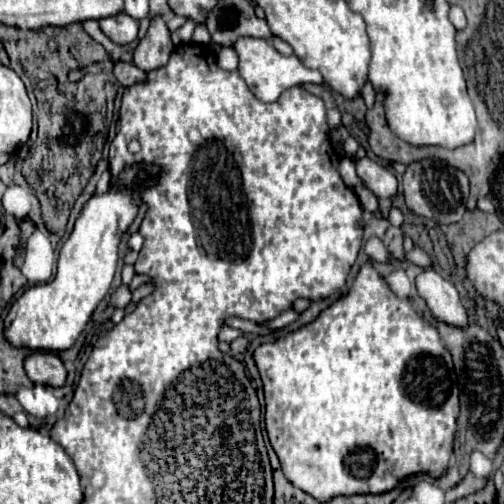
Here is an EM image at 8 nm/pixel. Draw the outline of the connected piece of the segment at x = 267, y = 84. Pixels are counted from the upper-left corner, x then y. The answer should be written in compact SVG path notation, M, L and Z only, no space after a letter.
M240 38L234 44L234 50L238 52L240 58L240 66L238 72L244 78L244 82L248 84L250 92L262 100L262 102L276 102L280 98L280 94L296 84L322 84L322 76L318 70L310 70L304 68L302 62L296 56L284 56L280 54L268 40L256 40L256 38Z

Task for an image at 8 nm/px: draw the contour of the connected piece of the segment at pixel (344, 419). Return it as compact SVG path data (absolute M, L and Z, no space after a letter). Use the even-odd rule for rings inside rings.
M364 262L360 266L360 272L354 278L354 284L350 290L332 302L316 320L310 324L288 332L286 336L270 342L270 344L260 344L254 350L254 362L258 366L262 384L264 384L264 402L266 402L266 432L270 438L270 444L282 464L282 470L286 478L302 488L304 492L312 494L316 500L326 502L332 496L340 494L380 494L392 490L402 478L416 474L416 472L428 472L430 476L442 476L442 472L448 468L448 460L452 454L452 444L454 444L454 432L456 432L456 418L458 418L458 384L456 384L456 374L454 374L454 364L448 348L442 344L440 334L436 328L426 322L414 308L412 302L406 298L398 298L386 280L376 272L372 262ZM444 390L444 400L436 402L436 394Z

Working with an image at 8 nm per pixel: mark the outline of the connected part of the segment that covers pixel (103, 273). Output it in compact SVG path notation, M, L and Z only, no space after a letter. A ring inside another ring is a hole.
M132 164L110 180L108 192L92 194L92 198L80 210L74 230L60 250L56 278L52 282L28 288L12 304L4 322L4 336L10 340L10 344L28 346L32 350L60 352L68 350L76 342L92 312L110 290L118 266L118 246L122 234L128 232L138 216L138 200L142 192L156 186L156 176L160 176L160 166ZM140 172L146 172L148 180L138 182Z

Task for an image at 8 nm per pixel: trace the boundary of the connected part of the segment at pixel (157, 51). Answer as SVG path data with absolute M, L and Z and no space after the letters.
M152 16L146 36L138 42L134 50L134 64L140 70L154 70L168 62L174 44L170 40L170 30L162 16Z

